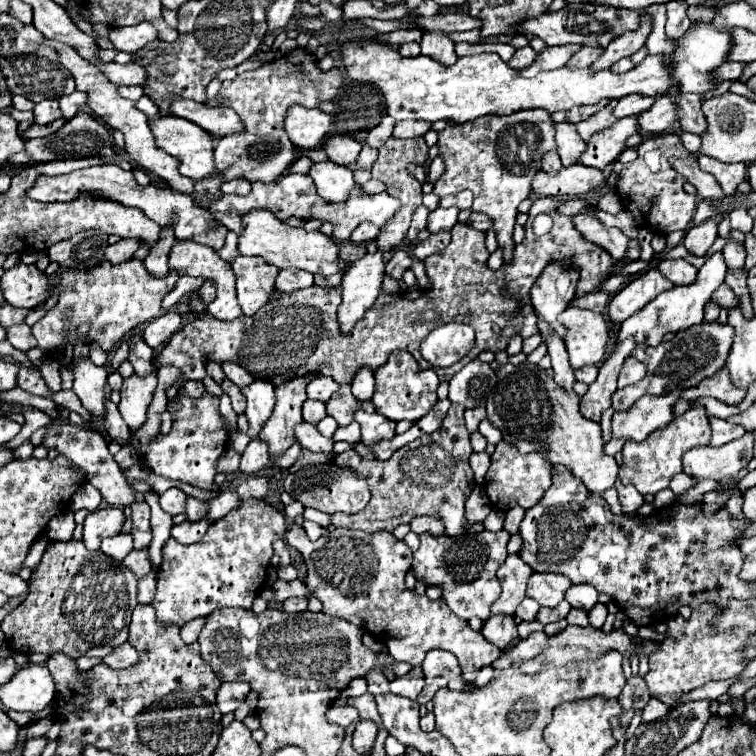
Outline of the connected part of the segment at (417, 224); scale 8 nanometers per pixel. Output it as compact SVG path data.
M420 205L420 207L414 211L412 223L410 223L410 229L408 229L408 239L416 239L418 231L426 227L426 223L428 223L428 213L430 213L430 211L428 211L424 205Z

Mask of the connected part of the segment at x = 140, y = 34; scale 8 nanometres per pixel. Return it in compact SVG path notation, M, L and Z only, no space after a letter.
M146 21L134 27L118 27L118 29L112 29L110 33L110 41L114 49L124 51L124 53L136 53L144 49L156 37L158 37L158 31Z

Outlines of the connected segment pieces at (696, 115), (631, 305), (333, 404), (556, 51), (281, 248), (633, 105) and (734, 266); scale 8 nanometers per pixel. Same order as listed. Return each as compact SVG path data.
M676 89L670 91L670 95L674 97L674 101L678 103L680 107L680 113L678 113L678 119L680 119L680 125L682 125L682 131L688 131L688 133L696 133L700 135L702 131L706 131L706 119L700 111L700 95L694 95L694 93L678 93Z
M648 269L644 275L638 275L620 293L614 295L608 307L608 315L614 323L622 323L662 291L668 291L672 287L674 283L670 283L658 269Z
M340 385L340 389L338 389L338 391L330 397L330 401L326 403L326 409L328 409L328 415L334 417L342 427L352 423L354 411L363 410L367 413L376 412L371 400L360 402L354 399L354 395L352 395L352 391L350 391L350 385Z
M578 45L546 47L546 49L536 57L536 61L534 61L528 69L524 69L524 71L522 71L522 75L526 75L526 77L534 77L534 75L536 75L536 73L540 73L540 71L558 69L558 67L566 65L566 63L568 63L568 59L570 59L576 51L580 51L580 49L582 49L582 47L578 47Z
M254 209L242 215L242 233L238 235L238 251L240 255L264 257L264 261L280 269L298 267L310 273L322 273L326 277L340 269L336 255L338 245L332 237L326 237L320 231L306 231L304 227L290 227L268 209Z
M626 95L626 97L622 97L622 99L616 103L616 107L614 107L614 115L616 115L616 119L628 117L628 115L638 115L638 113L646 111L652 103L654 103L654 97Z
M730 241L724 245L724 259L728 263L728 271L738 271L744 267L744 257L746 257L746 251L744 251L744 245L736 243L736 241Z

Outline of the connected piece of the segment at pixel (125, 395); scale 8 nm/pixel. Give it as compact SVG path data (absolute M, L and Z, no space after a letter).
M132 375L130 379L124 379L122 385L122 399L118 403L118 409L132 429L132 433L140 431L144 421L146 421L146 409L152 401L152 393L156 389L156 377L136 377Z

